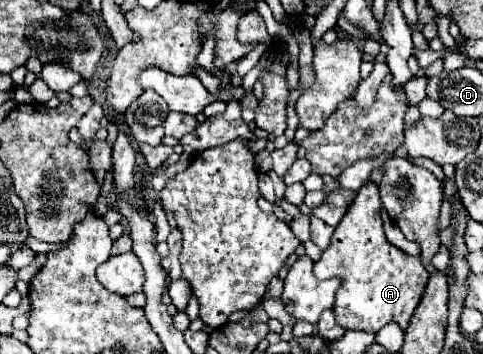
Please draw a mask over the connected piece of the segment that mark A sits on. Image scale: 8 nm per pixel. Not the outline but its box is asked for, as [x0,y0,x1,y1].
[313,182,429,332]

